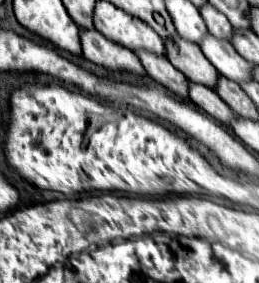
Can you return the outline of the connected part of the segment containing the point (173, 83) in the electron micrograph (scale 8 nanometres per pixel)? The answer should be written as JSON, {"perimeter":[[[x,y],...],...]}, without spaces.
{"perimeter":[[[137,49],[135,51],[139,61],[143,63],[145,71],[163,87],[171,89],[175,95],[187,99],[187,79],[181,71],[177,71],[167,57],[159,57],[157,53],[147,53],[147,49]]]}

